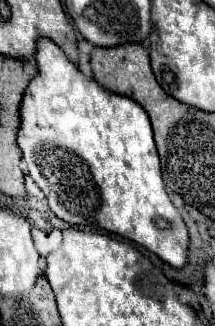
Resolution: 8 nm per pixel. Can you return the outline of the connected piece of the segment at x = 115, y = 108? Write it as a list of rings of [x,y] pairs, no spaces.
[[[46,37],[38,41],[36,65],[38,73],[26,87],[20,103],[18,147],[22,149],[28,175],[44,191],[50,209],[70,225],[102,227],[144,245],[176,269],[184,267],[188,229],[164,189],[158,151],[146,111],[134,99],[110,93],[98,85],[96,79],[86,77],[78,65],[74,65],[62,49]]]

